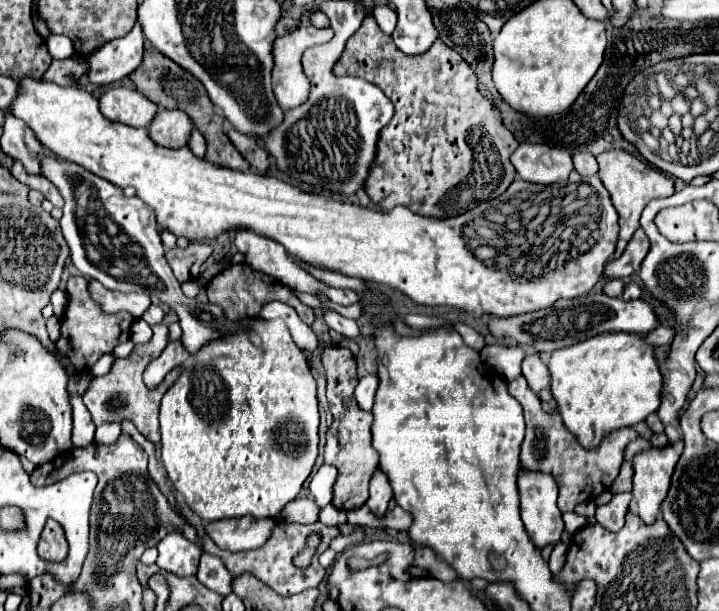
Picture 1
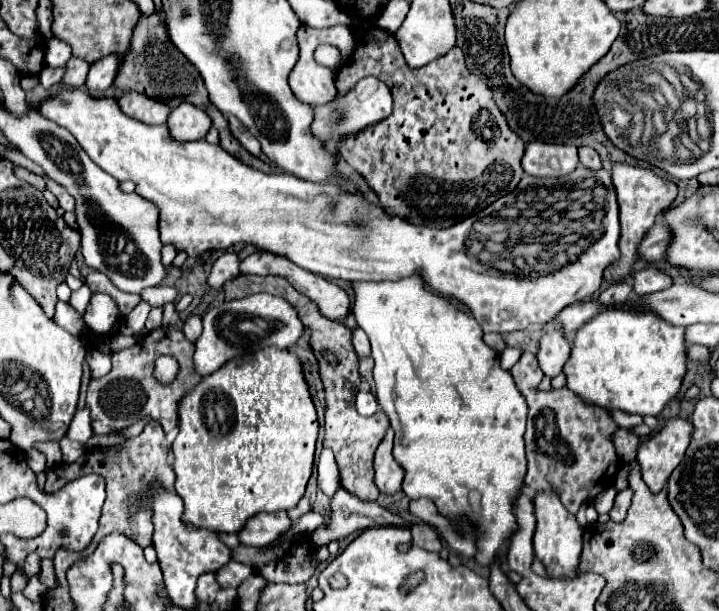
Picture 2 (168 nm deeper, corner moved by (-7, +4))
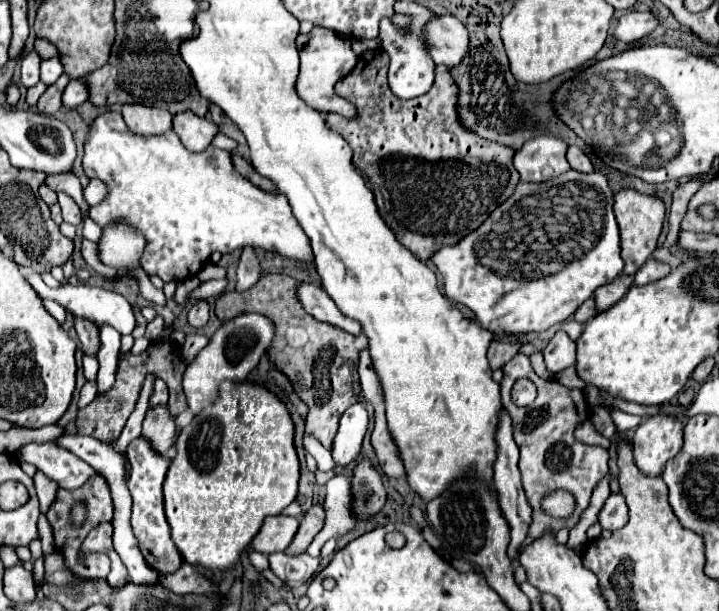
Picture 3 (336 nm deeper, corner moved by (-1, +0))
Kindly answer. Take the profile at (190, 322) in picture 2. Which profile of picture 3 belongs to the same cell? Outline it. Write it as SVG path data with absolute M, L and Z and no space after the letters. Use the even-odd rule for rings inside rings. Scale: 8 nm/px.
M206 301L194 303L188 311L188 321L192 327L204 327L208 321L208 303Z

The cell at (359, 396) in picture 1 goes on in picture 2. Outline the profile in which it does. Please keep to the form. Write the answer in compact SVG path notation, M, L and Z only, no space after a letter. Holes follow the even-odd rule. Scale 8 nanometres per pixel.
M358 391L356 395L356 409L360 415L364 417L370 417L376 413L378 409L378 401L376 401L376 395L372 391Z

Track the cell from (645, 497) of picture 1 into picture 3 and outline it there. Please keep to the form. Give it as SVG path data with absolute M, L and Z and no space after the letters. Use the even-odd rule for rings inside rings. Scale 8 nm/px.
M652 415L636 427L634 461L644 475L660 475L666 461L682 449L682 429L682 421L672 415Z

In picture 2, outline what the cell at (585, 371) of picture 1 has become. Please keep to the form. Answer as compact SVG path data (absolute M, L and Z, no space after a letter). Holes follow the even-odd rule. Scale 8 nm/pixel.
M608 309L604 315L586 323L572 343L570 359L564 365L566 387L576 393L586 405L594 405L606 411L626 411L626 413L642 413L642 415L658 415L666 403L676 397L682 385L682 377L686 373L686 341L684 329L664 323L652 315L636 315L624 309Z

